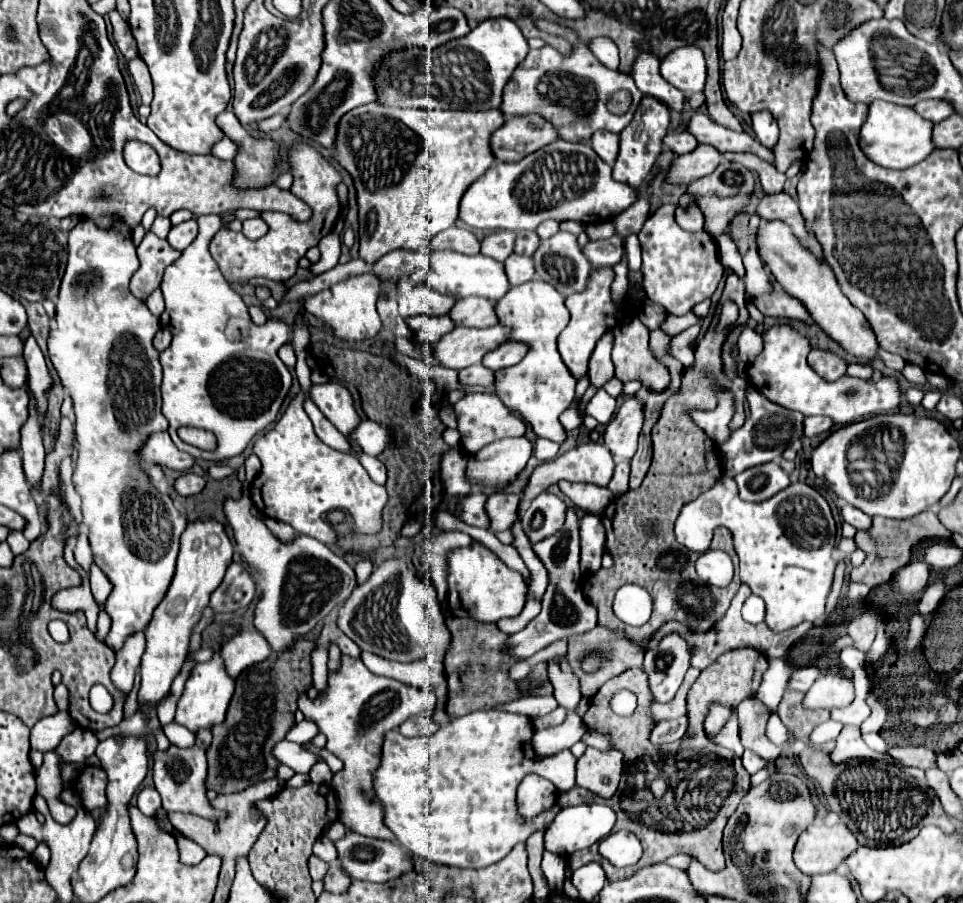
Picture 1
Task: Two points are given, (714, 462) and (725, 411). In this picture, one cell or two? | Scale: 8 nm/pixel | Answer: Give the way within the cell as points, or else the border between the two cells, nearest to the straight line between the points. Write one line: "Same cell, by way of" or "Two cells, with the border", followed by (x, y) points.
Two cells, with the border (712, 411), (693, 411), (691, 419), (718, 446)

